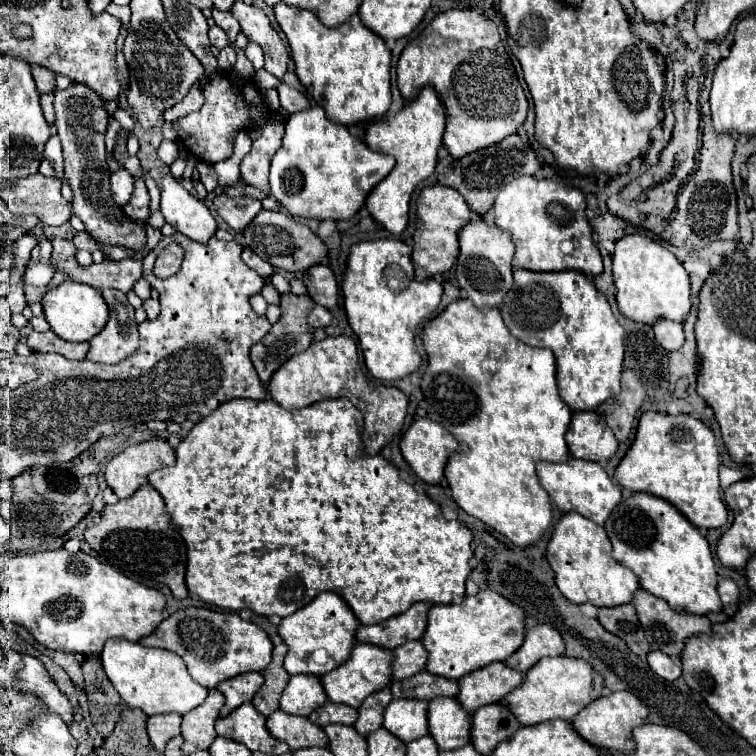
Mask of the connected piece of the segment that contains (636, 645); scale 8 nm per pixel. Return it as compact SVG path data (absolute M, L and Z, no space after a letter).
M632 604L616 606L616 608L600 608L598 622L612 634L620 636L632 652L638 656L646 656L650 652L650 644L640 628L640 620L636 616L636 608Z

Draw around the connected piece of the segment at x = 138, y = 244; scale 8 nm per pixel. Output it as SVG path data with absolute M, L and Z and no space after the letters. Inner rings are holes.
M74 84L66 90L58 90L58 100L54 100L56 120L62 150L64 150L64 176L74 190L72 212L84 222L86 232L110 246L124 246L134 252L146 250L146 226L144 222L132 220L124 214L120 206L112 200L110 172L106 166L104 134L108 126L108 116L104 102L84 84Z

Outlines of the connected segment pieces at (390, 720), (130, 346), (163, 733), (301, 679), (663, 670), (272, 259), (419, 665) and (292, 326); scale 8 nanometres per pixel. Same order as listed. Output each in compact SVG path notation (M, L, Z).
M392 700L384 710L384 728L404 744L422 738L428 734L426 708L428 702L420 700Z
M106 288L102 296L110 308L110 318L100 334L90 340L88 360L116 364L130 356L138 346L138 324L134 320L134 308L120 290Z
M156 714L148 718L146 722L148 736L158 752L164 752L166 742L180 734L180 722L182 722L180 714Z
M298 674L292 676L288 686L284 688L280 696L280 710L296 716L308 716L310 712L320 708L326 700L328 698L320 684L320 676Z
M658 650L650 652L650 654L648 654L648 664L650 664L650 668L652 668L660 678L664 678L664 680L668 680L668 682L674 682L674 680L678 680L678 678L682 676L680 664L678 664L674 658L666 656L664 652L658 652Z
M260 210L260 214L252 220L252 224L242 234L244 234L246 246L250 250L254 250L268 264L272 264L276 268L282 268L286 272L302 274L308 268L328 260L326 244L322 244L322 240L308 226L296 222L290 214L284 214L284 212Z
M406 642L394 650L392 660L392 680L404 680L424 670L428 654L424 652L424 646L416 642Z
M288 294L288 296L282 296L282 302L280 302L280 308L282 308L282 316L280 320L270 328L270 332L250 348L250 360L262 380L262 384L268 384L272 374L288 360L292 358L294 354L306 350L310 344L312 344L312 328L308 326L306 322L306 316L310 314L310 310L314 308L314 302L310 300L310 296L294 296L294 294Z

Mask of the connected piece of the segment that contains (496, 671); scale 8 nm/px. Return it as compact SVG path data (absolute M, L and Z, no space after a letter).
M492 662L472 674L466 674L458 680L458 702L466 708L468 714L474 710L502 700L510 690L522 682L524 674L508 668L504 662Z

